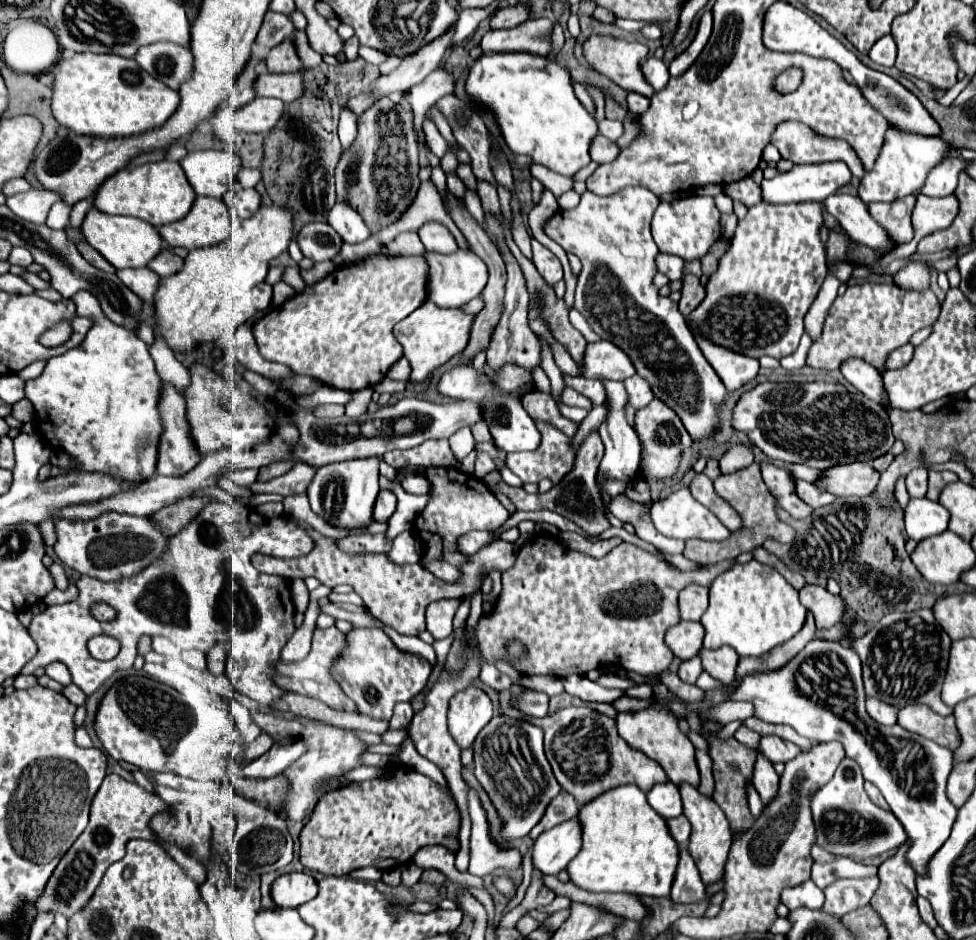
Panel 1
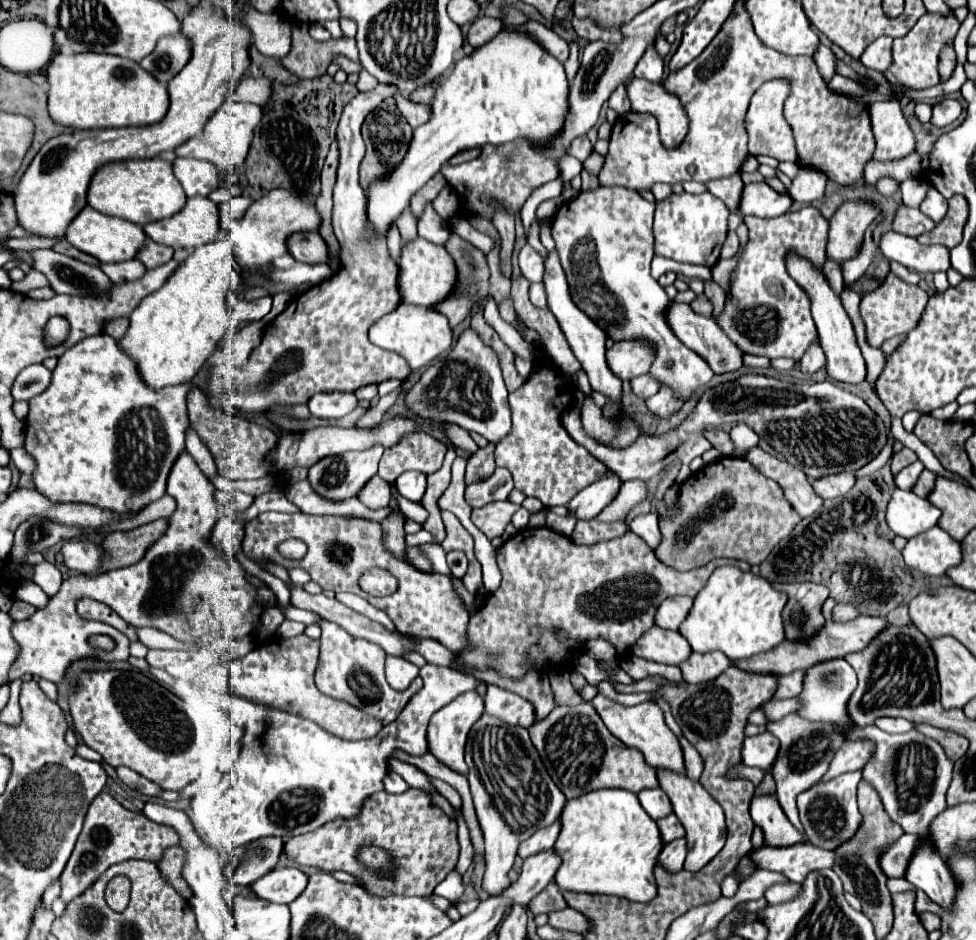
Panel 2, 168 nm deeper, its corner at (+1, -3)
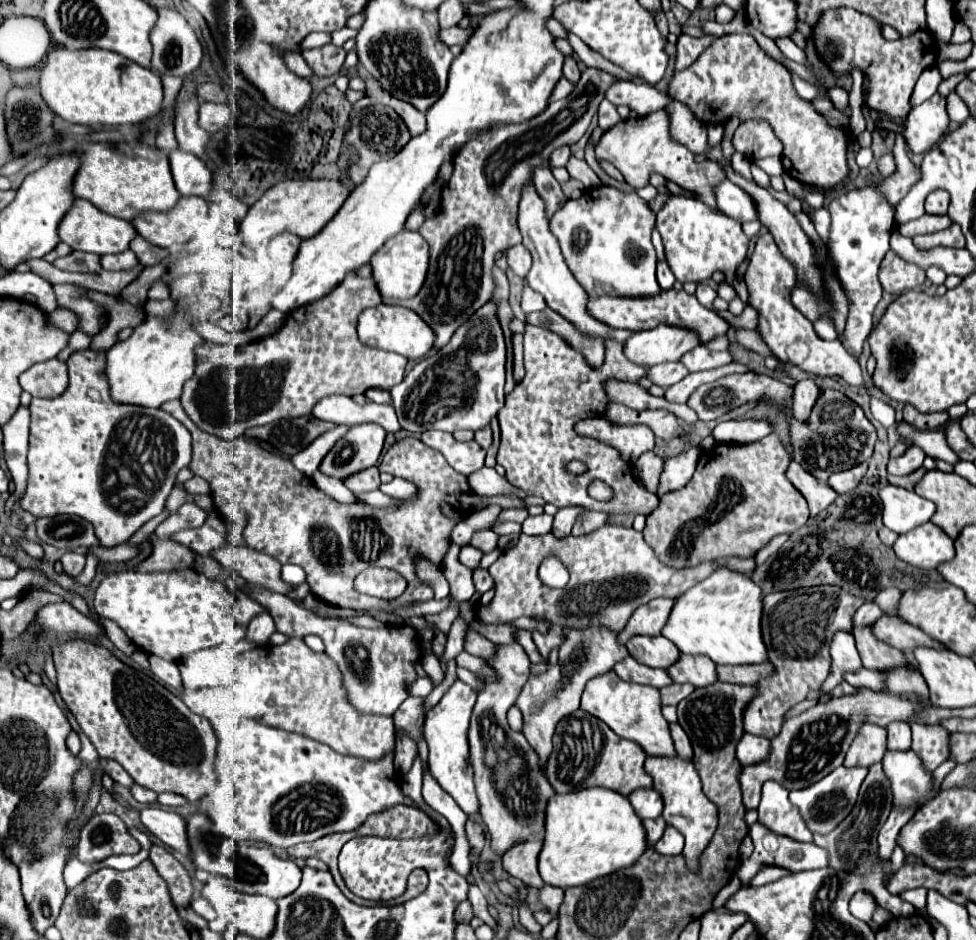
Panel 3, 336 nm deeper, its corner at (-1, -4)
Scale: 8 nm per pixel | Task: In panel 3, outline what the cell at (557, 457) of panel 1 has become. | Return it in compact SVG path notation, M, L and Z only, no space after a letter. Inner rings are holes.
M525 326L525 378L515 386L515 390L511 394L507 394L505 398L505 406L501 408L499 418L499 426L501 426L501 446L497 452L497 464L501 464L505 468L505 476L507 480L521 488L525 494L531 496L539 496L543 498L547 504L553 504L557 508L563 506L587 506L591 510L597 512L609 512L609 514L651 514L651 510L657 506L659 498L657 494L651 494L647 490L643 490L635 476L633 476L633 468L631 464L627 464L625 460L621 460L619 452L613 450L611 446L605 446L593 438L581 438L579 434L575 434L573 426L577 420L581 418L597 418L603 416L605 406L609 404L605 392L603 392L603 380L605 378L617 378L617 380L627 380L627 382L637 382L641 376L647 376L647 368L641 366L633 366L633 362L627 362L627 358L623 356L623 344L619 342L605 342L605 362L599 370L593 370L579 352L575 352L573 348L569 348L565 344L565 340L545 328L539 326ZM571 460L579 460L587 466L587 470L583 474L569 474L569 470L565 468ZM595 480L603 480L611 486L613 490L613 498L611 500L595 500L587 494L587 488L591 482Z

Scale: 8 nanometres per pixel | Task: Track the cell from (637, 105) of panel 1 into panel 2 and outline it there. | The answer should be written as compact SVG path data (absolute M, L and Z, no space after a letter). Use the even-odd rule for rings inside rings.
M619 85L619 87L611 93L611 97L609 97L609 107L615 109L619 115L631 111L631 105L629 105L629 97L627 97L625 85Z

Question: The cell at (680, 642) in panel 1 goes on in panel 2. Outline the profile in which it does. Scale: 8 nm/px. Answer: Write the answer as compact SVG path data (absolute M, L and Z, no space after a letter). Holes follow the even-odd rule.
M651 627L639 641L635 643L635 649L631 649L635 657L667 663L667 665L679 665L691 655L691 645L685 637L679 635L679 631L665 631Z

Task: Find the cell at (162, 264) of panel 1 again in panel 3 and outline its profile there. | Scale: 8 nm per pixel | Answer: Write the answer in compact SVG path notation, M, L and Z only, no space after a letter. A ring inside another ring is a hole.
M137 236L131 242L131 250L137 254L137 258L139 258L139 262L143 266L155 266L155 264L163 262L165 258L169 258L169 250L159 248L159 246L153 246L145 238L141 238L141 236Z

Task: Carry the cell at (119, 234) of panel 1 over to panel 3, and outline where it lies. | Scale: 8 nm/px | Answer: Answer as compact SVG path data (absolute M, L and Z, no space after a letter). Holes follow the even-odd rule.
M81 198L75 200L71 212L65 214L65 218L61 220L61 226L59 226L61 242L69 244L73 250L93 252L93 254L99 254L99 256L119 254L119 252L129 250L129 244L135 236L137 236L137 230L133 228L131 222L109 216L109 214L97 210L93 204L89 204L87 200L81 200Z

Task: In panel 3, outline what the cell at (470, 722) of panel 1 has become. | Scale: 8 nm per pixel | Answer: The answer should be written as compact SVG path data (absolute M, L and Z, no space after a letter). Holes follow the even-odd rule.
M455 680L453 686L447 690L447 694L439 700L439 704L429 710L423 726L423 734L429 744L429 768L433 778L443 786L443 790L447 790L455 798L455 802L469 816L479 810L479 802L473 788L473 768L469 766L469 744L465 738L475 698L477 694L465 682Z

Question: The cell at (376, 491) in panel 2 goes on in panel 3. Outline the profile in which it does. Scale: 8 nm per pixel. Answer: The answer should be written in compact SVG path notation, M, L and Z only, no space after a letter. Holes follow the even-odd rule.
M377 466L369 468L369 470L361 470L361 474L353 474L353 478L345 478L343 484L345 484L353 494L363 494L363 492L379 490L379 486L381 486L379 470L377 470Z

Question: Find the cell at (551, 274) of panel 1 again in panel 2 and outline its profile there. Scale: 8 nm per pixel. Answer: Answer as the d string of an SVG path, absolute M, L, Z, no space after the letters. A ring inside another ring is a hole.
M523 245L519 251L519 269L527 281L541 281L543 277L543 257L531 247Z

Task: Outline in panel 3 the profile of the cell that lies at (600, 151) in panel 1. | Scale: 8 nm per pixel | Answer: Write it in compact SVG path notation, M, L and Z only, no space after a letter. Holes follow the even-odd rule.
M563 146L561 150L555 150L555 152L551 154L553 166L565 166L565 164L569 162L569 158L571 158L571 148L569 148L569 146Z

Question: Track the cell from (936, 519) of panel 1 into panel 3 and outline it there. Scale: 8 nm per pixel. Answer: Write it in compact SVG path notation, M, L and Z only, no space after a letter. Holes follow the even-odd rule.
M891 484L881 488L881 500L883 524L897 534L907 534L909 530L915 530L917 526L929 522L935 512L933 502Z

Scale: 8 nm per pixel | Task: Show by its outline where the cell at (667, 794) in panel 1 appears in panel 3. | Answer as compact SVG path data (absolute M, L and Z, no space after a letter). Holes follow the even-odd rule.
M641 788L629 794L631 806L635 806L635 812L639 818L659 818L663 814L663 798L653 788Z

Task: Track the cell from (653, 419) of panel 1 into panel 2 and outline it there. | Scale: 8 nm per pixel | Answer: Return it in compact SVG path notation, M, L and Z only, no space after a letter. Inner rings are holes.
M665 385L653 397L647 399L647 407L659 417L671 417L673 413L677 413L681 409L681 405L683 405L683 401L675 395L675 391Z

